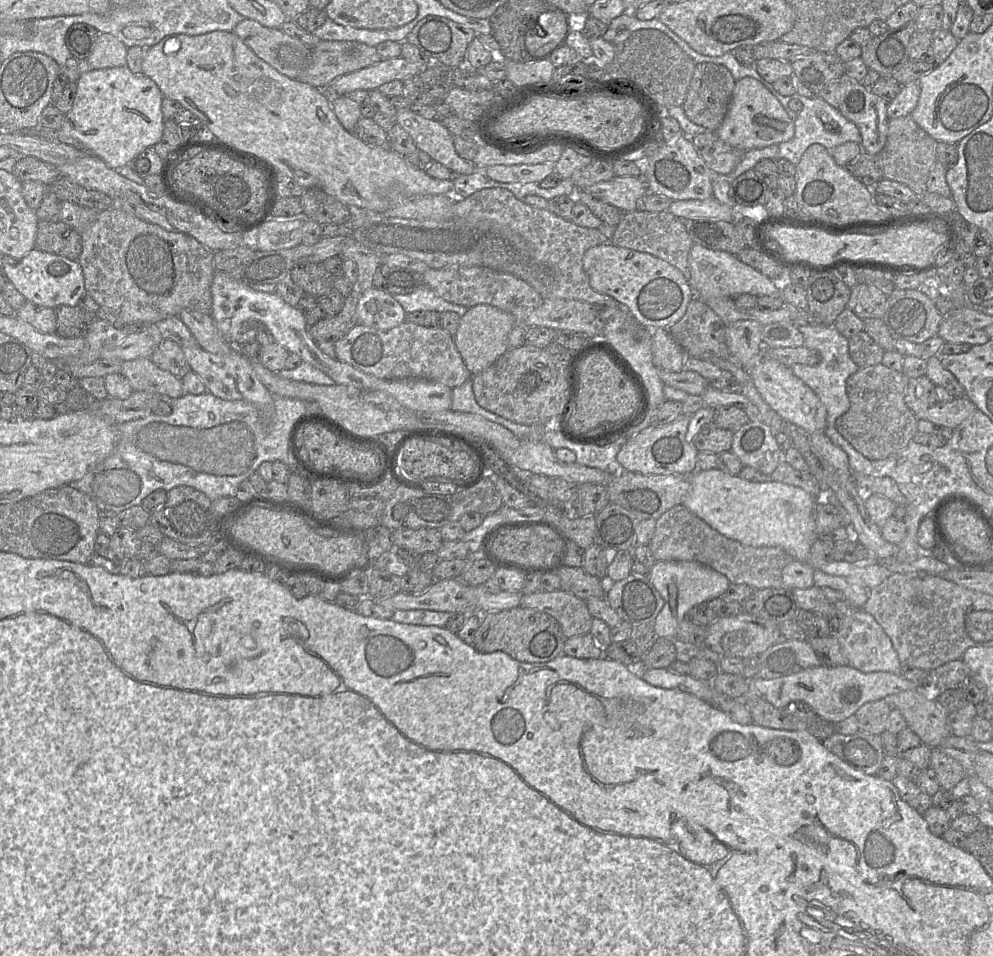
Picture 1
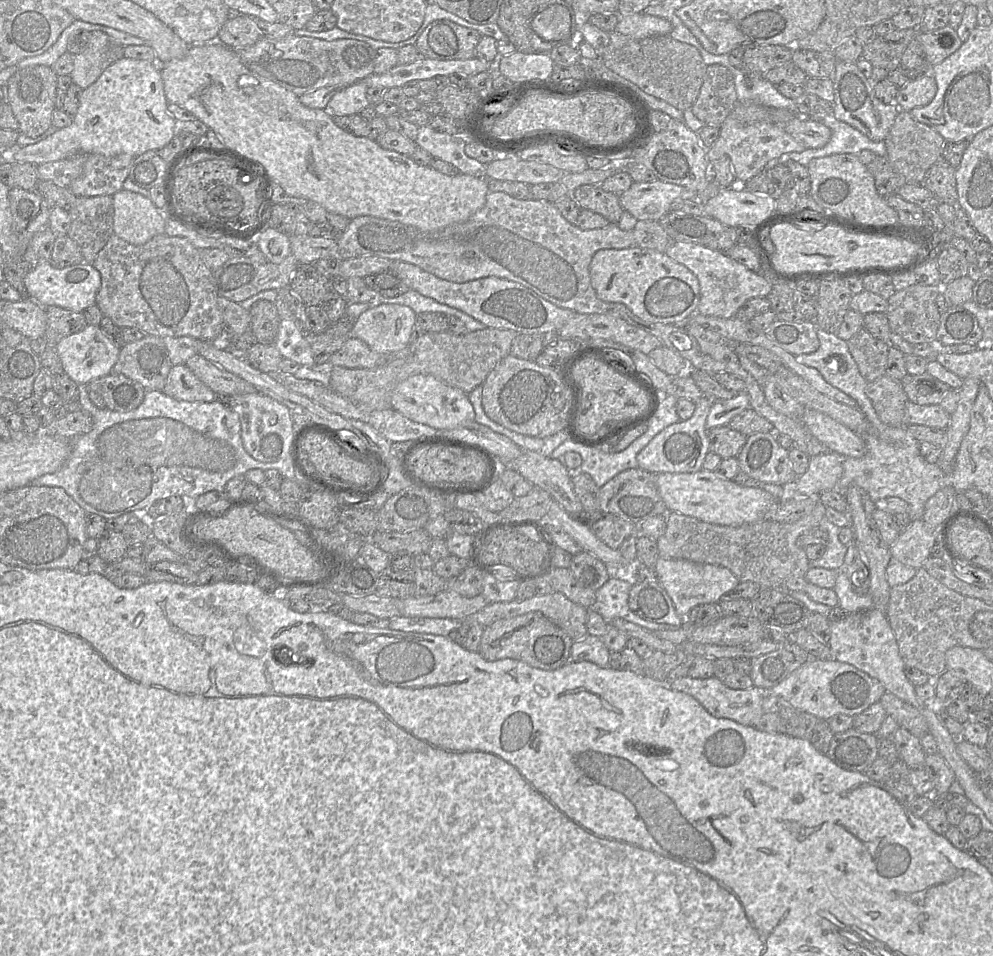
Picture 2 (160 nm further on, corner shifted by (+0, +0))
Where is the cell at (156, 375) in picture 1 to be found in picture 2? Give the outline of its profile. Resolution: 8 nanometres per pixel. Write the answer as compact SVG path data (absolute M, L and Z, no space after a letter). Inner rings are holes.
M185 364L173 365L162 392L177 400L188 402L212 402L219 398Z

